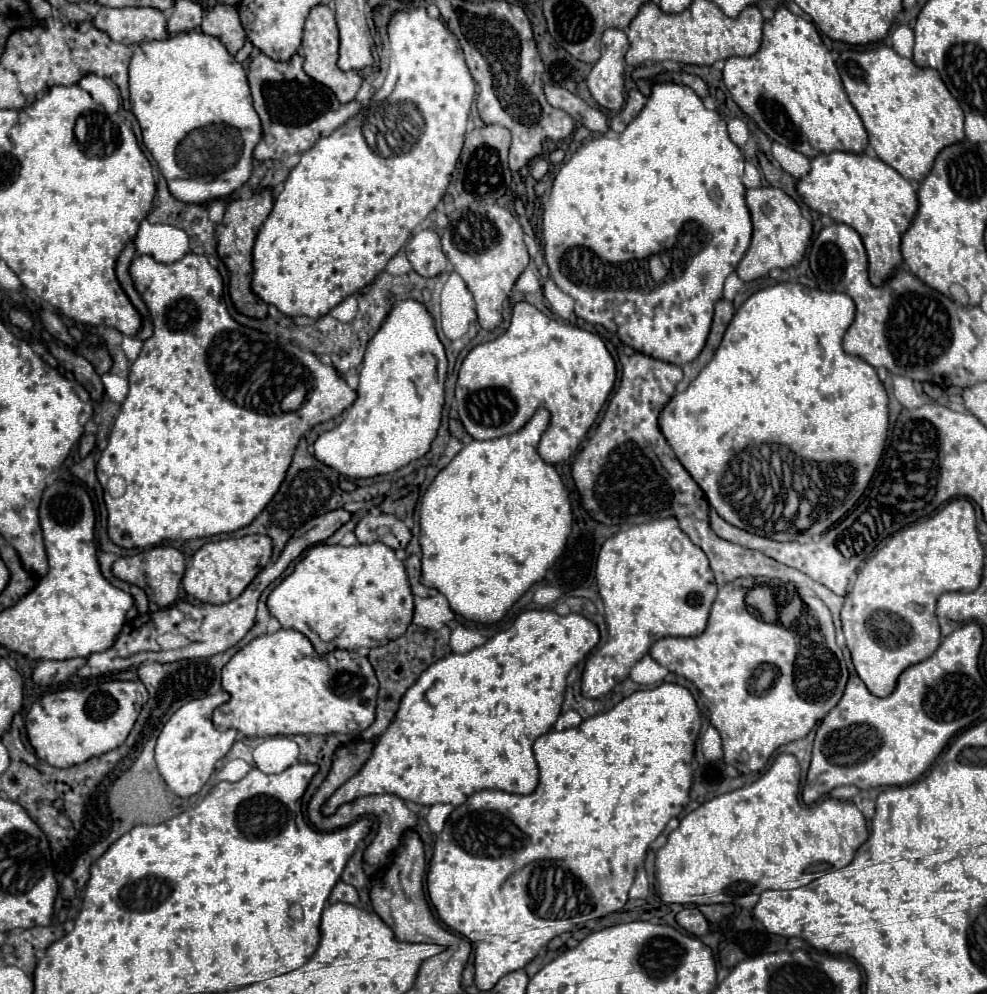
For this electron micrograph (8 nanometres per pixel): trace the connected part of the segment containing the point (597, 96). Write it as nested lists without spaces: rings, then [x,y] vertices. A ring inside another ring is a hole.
[[[616,28],[606,30],[602,36],[602,56],[586,78],[594,100],[608,110],[620,110],[625,103],[625,54],[628,46],[624,32]]]

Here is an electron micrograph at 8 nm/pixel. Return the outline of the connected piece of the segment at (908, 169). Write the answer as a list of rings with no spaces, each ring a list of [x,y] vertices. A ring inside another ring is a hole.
[[[878,44],[866,50],[842,50],[838,60],[838,74],[846,88],[846,94],[862,118],[868,135],[868,144],[876,152],[876,156],[890,164],[896,172],[906,176],[908,180],[920,182],[926,172],[930,172],[930,164],[934,164],[934,156],[946,146],[958,140],[964,140],[964,112],[948,88],[942,84],[942,78],[932,68],[920,68],[910,58],[898,56],[890,46]]]

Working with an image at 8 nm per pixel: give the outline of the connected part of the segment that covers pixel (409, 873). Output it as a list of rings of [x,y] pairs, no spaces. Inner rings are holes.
[[[408,832],[402,838],[402,848],[396,850],[392,858],[392,866],[384,872],[382,878],[376,878],[372,882],[370,900],[374,906],[374,912],[394,930],[398,940],[408,942],[430,942],[430,944],[442,944],[448,946],[452,942],[452,932],[444,930],[432,916],[432,910],[428,908],[424,890],[422,890],[422,878],[426,870],[426,858],[424,848],[416,832]]]

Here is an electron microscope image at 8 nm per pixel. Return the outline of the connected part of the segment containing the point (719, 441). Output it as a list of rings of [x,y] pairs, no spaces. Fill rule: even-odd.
[[[780,282],[774,284],[770,288],[764,288],[756,294],[752,294],[734,314],[732,322],[728,324],[724,338],[714,354],[714,358],[702,368],[702,372],[690,382],[690,386],[682,392],[682,394],[674,394],[670,398],[670,402],[662,408],[660,412],[660,430],[666,436],[668,444],[672,446],[676,458],[682,462],[682,466],[690,472],[690,476],[696,480],[696,484],[704,490],[708,502],[716,508],[716,512],[732,526],[742,528],[750,534],[758,534],[770,540],[798,540],[798,536],[814,536],[814,534],[822,534],[824,530],[828,530],[836,520],[840,520],[856,502],[858,498],[864,494],[876,466],[878,460],[882,456],[884,450],[884,442],[886,442],[886,434],[888,434],[888,396],[886,390],[876,374],[876,368],[872,368],[870,364],[866,364],[860,356],[850,356],[842,350],[842,336],[846,334],[848,326],[854,320],[854,302],[850,300],[850,296],[842,294],[842,292],[824,292],[824,290],[812,290],[808,286],[802,286],[798,282]],[[750,448],[750,472],[748,472],[748,488],[750,488],[750,496],[746,496],[742,502],[734,502],[730,504],[728,500],[724,500],[722,492],[720,492],[720,480],[728,468],[730,458],[734,456],[736,450],[744,450]]]

